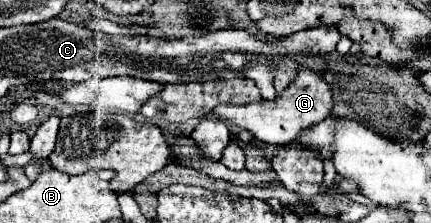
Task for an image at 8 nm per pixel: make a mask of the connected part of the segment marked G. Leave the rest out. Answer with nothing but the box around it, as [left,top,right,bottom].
[209,69,333,145]

